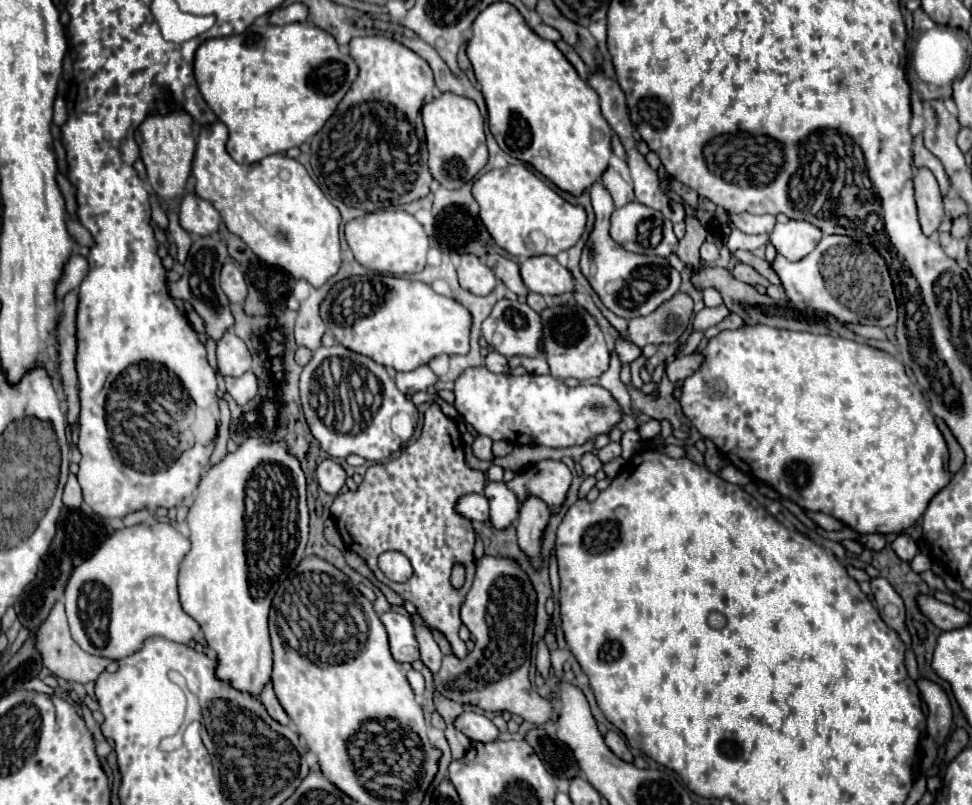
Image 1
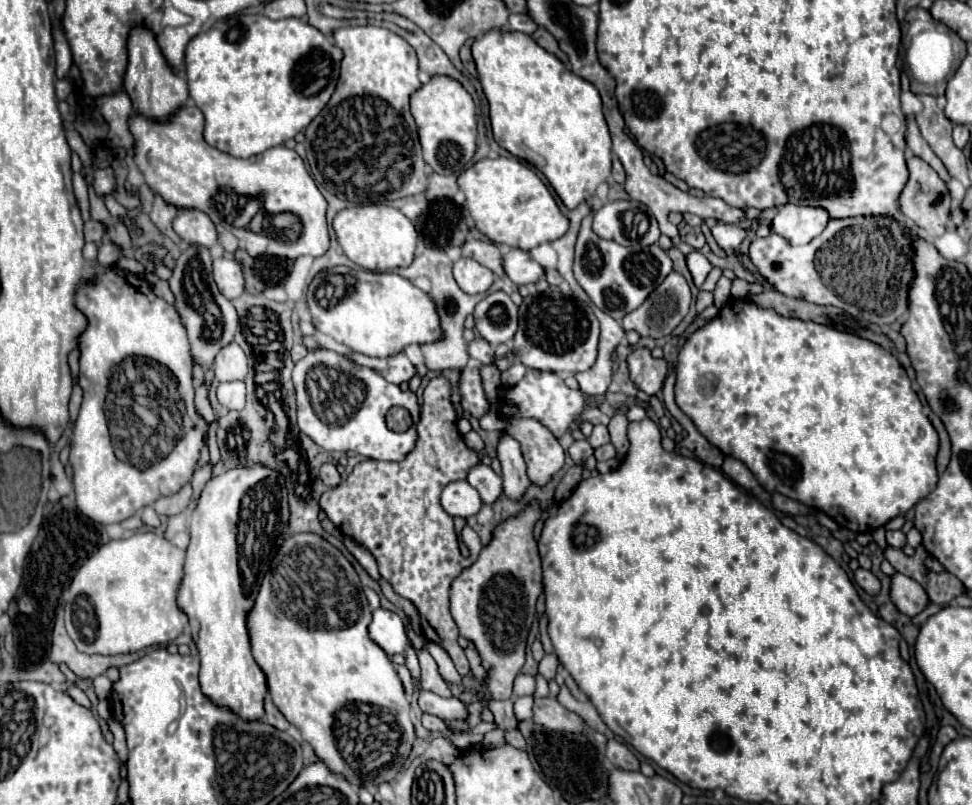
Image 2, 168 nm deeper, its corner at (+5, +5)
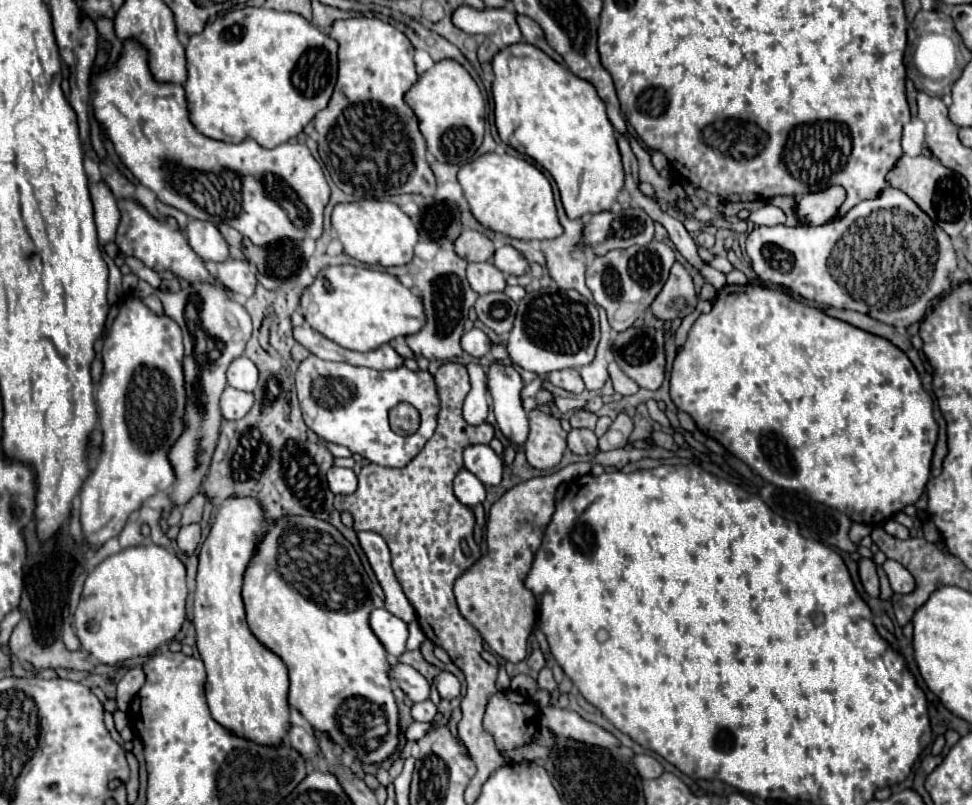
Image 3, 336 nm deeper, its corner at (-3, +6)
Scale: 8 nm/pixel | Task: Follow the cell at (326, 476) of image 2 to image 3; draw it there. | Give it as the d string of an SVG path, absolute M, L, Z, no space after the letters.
M333 466L327 472L327 482L333 494L353 494L357 488L357 476L349 468L337 468Z

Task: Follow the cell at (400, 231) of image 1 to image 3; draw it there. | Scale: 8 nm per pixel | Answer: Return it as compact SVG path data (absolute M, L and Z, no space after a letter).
M359 200L349 204L337 204L331 214L331 224L343 244L345 254L369 264L369 266L403 266L413 260L413 248L419 240L417 226L413 220L393 202L381 200Z

